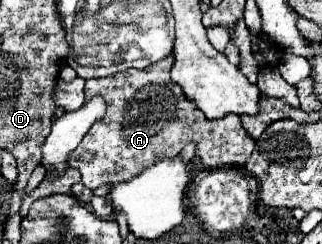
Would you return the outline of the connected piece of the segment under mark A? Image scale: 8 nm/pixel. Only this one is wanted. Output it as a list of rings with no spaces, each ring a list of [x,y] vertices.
[[[169,55],[147,67],[147,71],[129,69],[125,75],[85,81],[87,99],[103,95],[107,101],[105,117],[91,127],[81,145],[69,157],[69,167],[81,171],[81,183],[85,187],[97,189],[101,185],[127,181],[141,173],[141,169],[153,165],[161,155],[175,157],[191,141],[197,143],[197,157],[205,167],[245,165],[255,149],[255,141],[245,133],[241,119],[237,115],[227,115],[219,121],[211,121],[197,111],[193,101],[187,101],[183,91],[169,81],[171,63]]]

